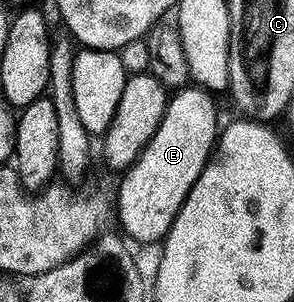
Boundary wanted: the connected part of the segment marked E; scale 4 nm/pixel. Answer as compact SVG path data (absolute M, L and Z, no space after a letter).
M188 86L180 88L167 101L167 109L153 134L153 138L144 146L143 153L131 163L131 167L122 173L123 181L119 184L119 224L132 241L140 240L143 244L162 241L173 226L185 198L191 187L197 182L201 170L211 159L211 153L217 143L220 131L219 116L215 113L212 93L206 88Z

